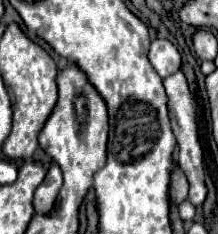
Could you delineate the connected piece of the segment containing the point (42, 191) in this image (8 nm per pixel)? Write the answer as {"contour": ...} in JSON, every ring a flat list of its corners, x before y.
{"contour":[[52,163,46,171,46,179,34,193,34,209,36,213,48,213,58,197,58,191,62,187,62,171,56,163]]}

